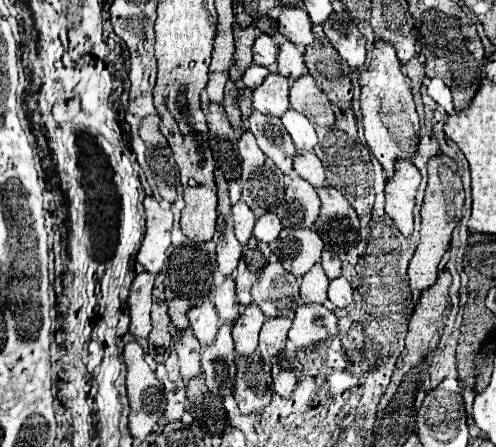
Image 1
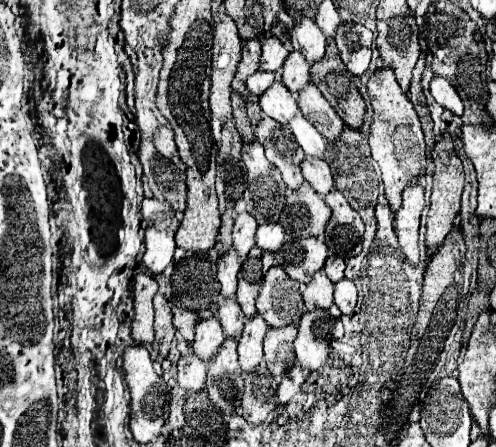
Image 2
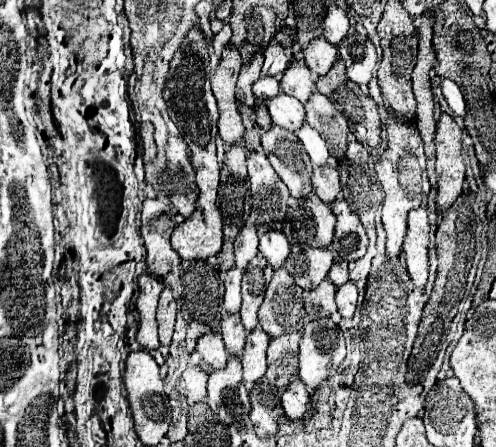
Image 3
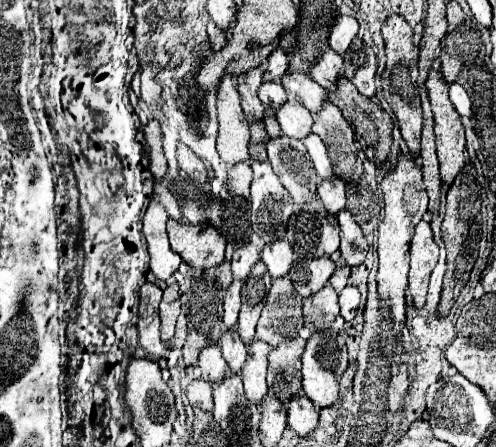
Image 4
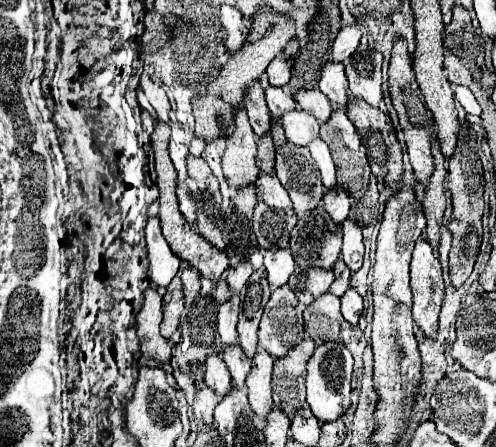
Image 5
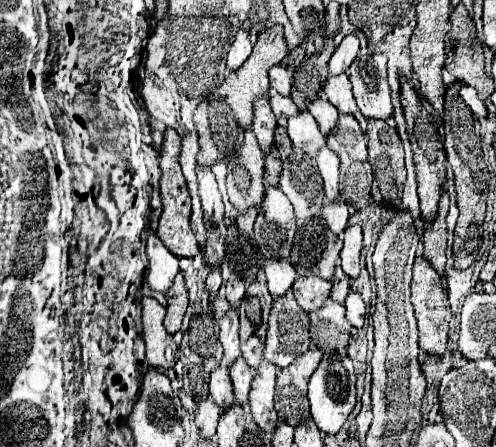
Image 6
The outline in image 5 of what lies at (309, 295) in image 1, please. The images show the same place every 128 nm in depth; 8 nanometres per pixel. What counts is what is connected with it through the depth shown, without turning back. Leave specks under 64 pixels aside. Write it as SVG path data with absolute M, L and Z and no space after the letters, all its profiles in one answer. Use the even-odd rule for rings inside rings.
M324 294L316 298L304 310L304 328L316 344L324 344L328 340L338 340L340 326L344 318L340 312L340 298L332 294Z

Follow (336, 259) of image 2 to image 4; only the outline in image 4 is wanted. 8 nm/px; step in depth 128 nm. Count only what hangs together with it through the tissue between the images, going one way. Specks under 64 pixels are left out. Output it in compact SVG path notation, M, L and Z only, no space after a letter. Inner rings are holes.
M340 258L340 260L336 262L336 270L334 270L332 278L330 278L330 286L332 286L336 292L340 292L340 290L348 284L348 276L350 276L350 266L346 266L346 262Z

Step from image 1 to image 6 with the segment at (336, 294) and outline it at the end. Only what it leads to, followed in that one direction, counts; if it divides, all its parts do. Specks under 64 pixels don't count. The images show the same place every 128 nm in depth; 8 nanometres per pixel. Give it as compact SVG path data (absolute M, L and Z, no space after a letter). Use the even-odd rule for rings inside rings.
M350 292L348 298L346 298L346 302L344 302L344 306L346 306L346 318L348 318L348 322L352 326L356 326L356 328L362 328L364 326L364 316L366 316L366 304L360 298L360 294Z

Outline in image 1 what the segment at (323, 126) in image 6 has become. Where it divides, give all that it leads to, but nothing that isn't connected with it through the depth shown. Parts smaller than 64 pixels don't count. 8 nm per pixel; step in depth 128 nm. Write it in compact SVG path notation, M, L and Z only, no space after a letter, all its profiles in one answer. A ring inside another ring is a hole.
M284 42L278 50L278 72L288 78L290 82L298 80L306 72L304 64L304 50L296 48L292 42Z

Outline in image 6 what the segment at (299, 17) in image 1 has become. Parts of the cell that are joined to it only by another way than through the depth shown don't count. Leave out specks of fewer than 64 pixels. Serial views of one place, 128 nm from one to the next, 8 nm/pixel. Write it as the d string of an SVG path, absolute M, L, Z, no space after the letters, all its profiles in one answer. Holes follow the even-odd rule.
M330 76L324 84L324 94L338 108L340 114L356 114L358 106L352 94L352 84L348 76Z

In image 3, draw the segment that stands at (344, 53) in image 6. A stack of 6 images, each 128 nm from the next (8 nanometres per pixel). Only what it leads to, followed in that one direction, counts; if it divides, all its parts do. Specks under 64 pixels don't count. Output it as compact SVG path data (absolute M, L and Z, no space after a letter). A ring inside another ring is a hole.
M330 8L324 22L322 22L322 26L324 26L326 40L330 44L338 46L344 40L344 36L348 34L348 30L350 30L350 20L348 20L348 16L346 16L346 12L342 8Z

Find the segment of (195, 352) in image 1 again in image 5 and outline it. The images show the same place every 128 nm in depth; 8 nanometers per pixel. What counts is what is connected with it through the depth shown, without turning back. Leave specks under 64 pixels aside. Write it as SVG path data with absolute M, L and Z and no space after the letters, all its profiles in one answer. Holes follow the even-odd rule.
M202 388L202 390L198 392L194 404L192 404L196 422L198 422L198 424L208 424L208 426L210 426L210 424L214 422L212 414L214 414L216 404L218 404L218 396L216 396L210 388Z

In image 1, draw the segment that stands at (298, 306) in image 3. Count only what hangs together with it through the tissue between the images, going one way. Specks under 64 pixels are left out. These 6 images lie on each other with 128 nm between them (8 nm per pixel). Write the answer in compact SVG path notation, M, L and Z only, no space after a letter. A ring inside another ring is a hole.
M270 262L252 286L252 300L266 318L292 318L300 304L298 288L296 276L286 272L280 262Z

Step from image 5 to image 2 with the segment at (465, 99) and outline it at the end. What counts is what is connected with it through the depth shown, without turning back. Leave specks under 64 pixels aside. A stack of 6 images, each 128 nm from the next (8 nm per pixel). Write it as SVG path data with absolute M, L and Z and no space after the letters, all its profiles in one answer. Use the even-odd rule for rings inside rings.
M434 76L432 82L430 82L430 94L440 106L444 106L446 110L450 110L456 116L462 116L462 110L464 110L462 100L448 80L444 80L440 76Z

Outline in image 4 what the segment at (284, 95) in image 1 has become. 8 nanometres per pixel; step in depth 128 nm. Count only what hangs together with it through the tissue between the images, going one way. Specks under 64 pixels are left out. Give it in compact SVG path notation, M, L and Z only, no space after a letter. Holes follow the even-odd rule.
M286 102L280 106L280 110L276 112L276 118L280 122L280 128L286 136L290 138L298 138L298 140L304 140L310 130L312 130L312 124L314 124L314 118L312 114L300 106L300 104L292 104L292 102Z

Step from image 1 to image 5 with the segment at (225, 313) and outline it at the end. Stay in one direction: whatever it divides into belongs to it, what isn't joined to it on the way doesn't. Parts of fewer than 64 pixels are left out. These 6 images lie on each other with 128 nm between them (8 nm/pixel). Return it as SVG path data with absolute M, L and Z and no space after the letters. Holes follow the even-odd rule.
M236 346L236 348L224 348L222 358L224 358L224 362L226 362L226 366L228 366L230 374L232 374L234 386L236 388L244 388L246 386L246 376L250 372L252 364L246 358L246 354L242 352L242 348L240 346Z

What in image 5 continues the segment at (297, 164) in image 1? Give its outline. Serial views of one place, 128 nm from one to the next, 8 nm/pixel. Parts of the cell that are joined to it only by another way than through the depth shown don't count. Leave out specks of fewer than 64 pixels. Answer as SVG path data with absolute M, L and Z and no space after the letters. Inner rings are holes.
M334 188L334 190L326 192L324 208L330 214L330 218L334 220L334 224L342 224L346 220L346 216L348 216L348 210L350 210L350 198L348 198L348 194L344 190Z

